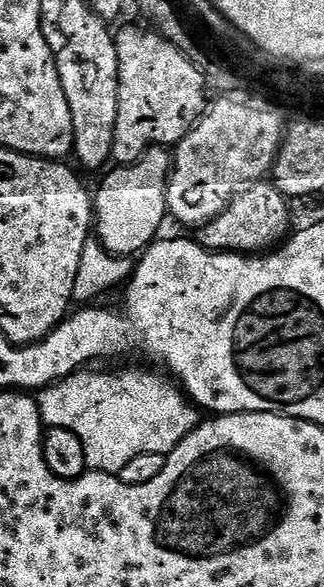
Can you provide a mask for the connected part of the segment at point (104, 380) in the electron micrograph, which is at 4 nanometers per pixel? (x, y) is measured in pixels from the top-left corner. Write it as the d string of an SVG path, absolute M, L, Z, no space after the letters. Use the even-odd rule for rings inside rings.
M126 369L123 373L90 372L94 371L79 371L70 377L66 377L63 381L57 381L54 385L46 386L45 389L37 394L36 400L38 402L38 415L43 426L72 431L72 435L76 435L80 439L80 443L84 443L86 464L91 470L117 475L121 469L128 467L128 463L132 463L132 459L136 459L136 455L144 455L145 453L165 453L168 455L190 432L198 428L200 424L199 410L191 404L185 392L169 376L163 375L161 372L158 372L159 374L149 373L146 369Z

